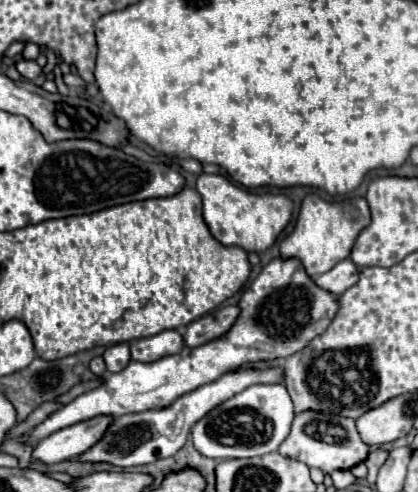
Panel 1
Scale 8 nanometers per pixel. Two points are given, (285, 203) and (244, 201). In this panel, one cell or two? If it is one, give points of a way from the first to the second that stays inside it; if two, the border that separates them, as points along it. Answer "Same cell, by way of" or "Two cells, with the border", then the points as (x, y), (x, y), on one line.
Same cell, by way of (250, 199)

